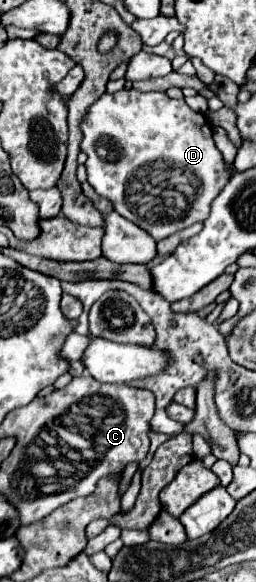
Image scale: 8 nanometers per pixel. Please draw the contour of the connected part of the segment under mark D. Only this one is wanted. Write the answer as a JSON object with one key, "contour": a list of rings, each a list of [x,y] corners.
{"contour":[[[136,89],[104,93],[88,109],[82,133],[82,151],[88,155],[84,163],[88,183],[100,197],[112,201],[116,213],[148,231],[156,241],[204,221],[210,213],[210,203],[234,173],[234,167],[224,161],[214,145],[208,119],[192,111],[184,99],[170,99],[166,93],[142,93]]]}

